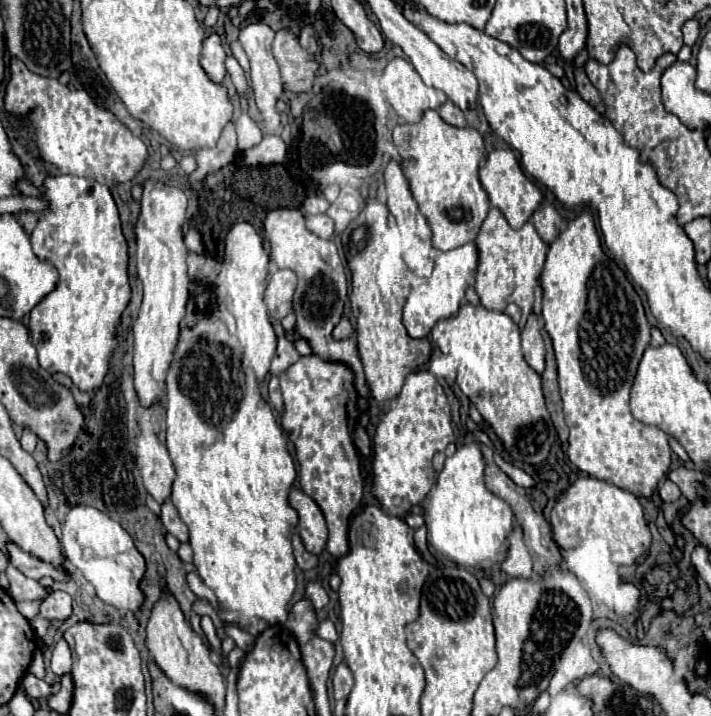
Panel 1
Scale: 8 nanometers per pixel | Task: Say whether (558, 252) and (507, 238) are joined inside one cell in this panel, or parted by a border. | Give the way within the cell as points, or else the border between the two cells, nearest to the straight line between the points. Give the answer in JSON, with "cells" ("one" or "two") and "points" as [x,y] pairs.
{"cells":"two","points":[[540,285],[540,277],[545,265],[545,260],[547,259],[548,245]]}

